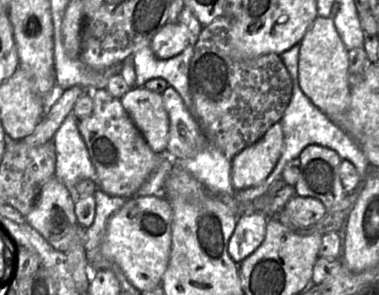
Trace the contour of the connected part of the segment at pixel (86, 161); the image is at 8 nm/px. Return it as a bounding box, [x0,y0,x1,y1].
[53,111,98,192]

